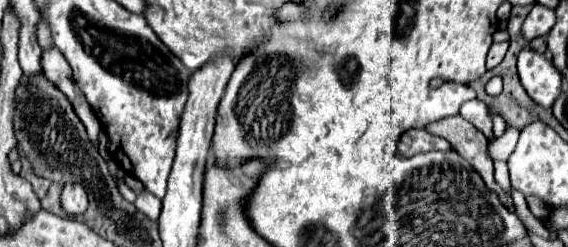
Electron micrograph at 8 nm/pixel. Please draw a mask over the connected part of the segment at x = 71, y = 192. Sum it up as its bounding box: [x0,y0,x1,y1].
[62,183,88,215]

